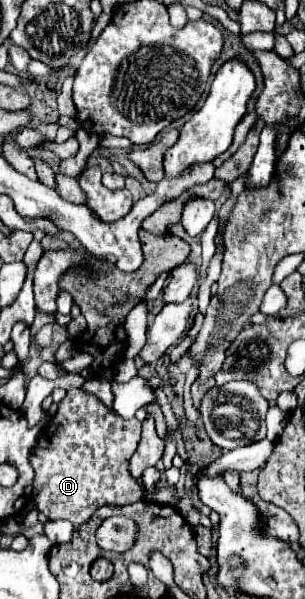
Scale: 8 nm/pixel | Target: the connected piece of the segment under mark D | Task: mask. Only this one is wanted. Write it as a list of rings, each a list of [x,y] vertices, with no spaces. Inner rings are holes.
[[[81,387],[69,389],[63,403],[59,403],[57,415],[43,429],[39,443],[31,453],[31,465],[35,469],[33,491],[35,491],[37,509],[47,519],[67,519],[73,523],[75,529],[79,529],[103,505],[109,505],[109,503],[131,505],[139,501],[143,497],[143,487],[129,473],[129,459],[137,451],[141,431],[142,423],[136,417],[124,419],[108,410],[101,399],[97,399],[93,393],[87,393]]]

